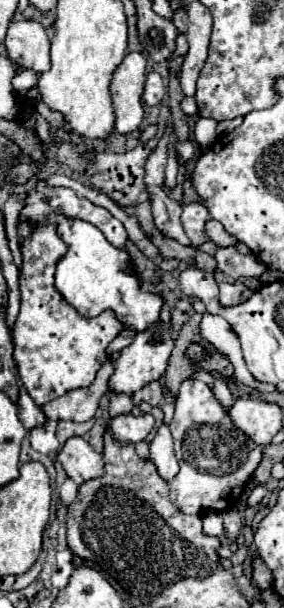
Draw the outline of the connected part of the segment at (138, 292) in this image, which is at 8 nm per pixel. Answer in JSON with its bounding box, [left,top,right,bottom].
[52,217,162,331]

